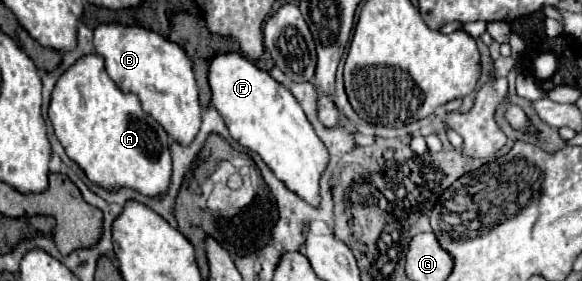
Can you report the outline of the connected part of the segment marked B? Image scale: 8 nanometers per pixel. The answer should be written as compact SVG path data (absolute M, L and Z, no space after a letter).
M102 23L94 29L94 49L104 57L106 71L116 85L122 91L136 93L142 109L146 109L146 113L150 113L166 129L166 133L172 135L172 139L188 145L196 137L202 107L198 103L192 61L178 43L146 27Z

